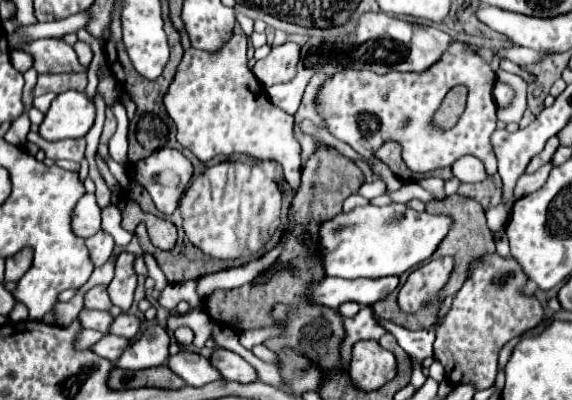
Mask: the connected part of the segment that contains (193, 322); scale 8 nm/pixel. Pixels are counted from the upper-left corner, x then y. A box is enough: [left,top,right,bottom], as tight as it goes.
[166,309,213,348]

